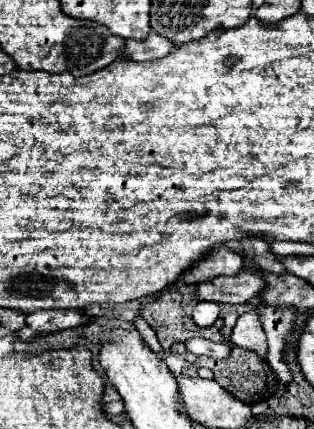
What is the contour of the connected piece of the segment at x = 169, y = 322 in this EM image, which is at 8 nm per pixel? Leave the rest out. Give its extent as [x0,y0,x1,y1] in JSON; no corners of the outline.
[139,290,225,350]

